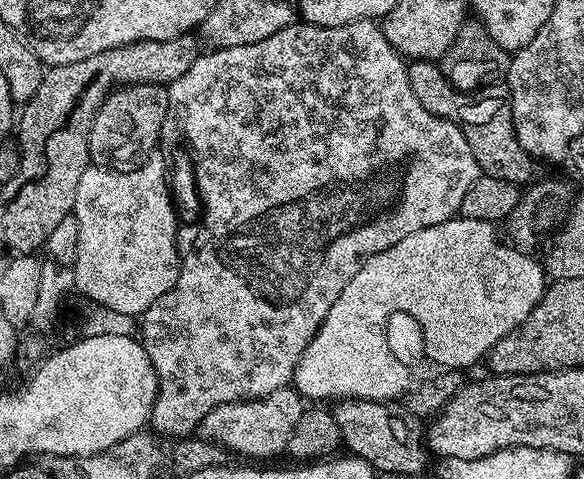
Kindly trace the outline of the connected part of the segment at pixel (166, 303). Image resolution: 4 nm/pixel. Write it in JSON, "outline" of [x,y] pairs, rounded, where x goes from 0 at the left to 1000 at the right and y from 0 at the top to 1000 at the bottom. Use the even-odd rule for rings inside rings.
{"outline":[[[608,40],[592,52],[546,56],[541,48],[503,44],[490,61],[476,61],[469,77],[455,77],[455,86],[372,98],[358,109],[358,115],[356,109],[346,111],[332,136],[305,161],[305,169],[286,175],[289,234],[296,242],[308,240],[315,290],[329,313],[336,390],[349,422],[349,451],[337,474],[307,476],[301,493],[308,522],[305,587],[291,612],[271,620],[271,628],[247,649],[236,683],[250,737],[264,762],[274,814],[267,825],[257,891],[269,910],[289,908],[295,921],[327,910],[342,881],[377,846],[445,833],[495,806],[514,747],[545,695],[551,670],[558,670],[565,637],[579,628],[579,612],[599,595],[599,578],[606,578],[634,537],[668,520],[668,511],[682,511],[688,495],[702,495],[702,486],[716,486],[716,478],[783,455],[798,403],[805,403],[825,363],[786,255],[750,244],[716,219],[716,203],[709,203],[709,186],[702,186],[699,132],[671,100],[668,86],[661,86],[649,46]]]}

